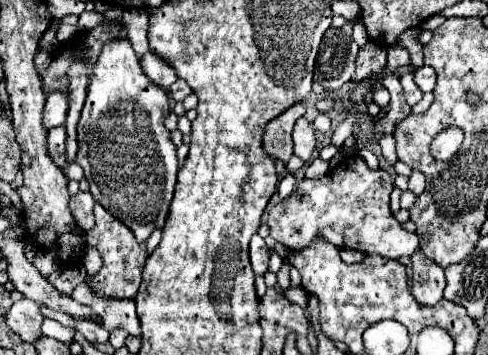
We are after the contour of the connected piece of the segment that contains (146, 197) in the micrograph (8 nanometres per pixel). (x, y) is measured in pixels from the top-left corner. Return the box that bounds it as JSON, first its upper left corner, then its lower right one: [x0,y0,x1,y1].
[76,37,178,243]

